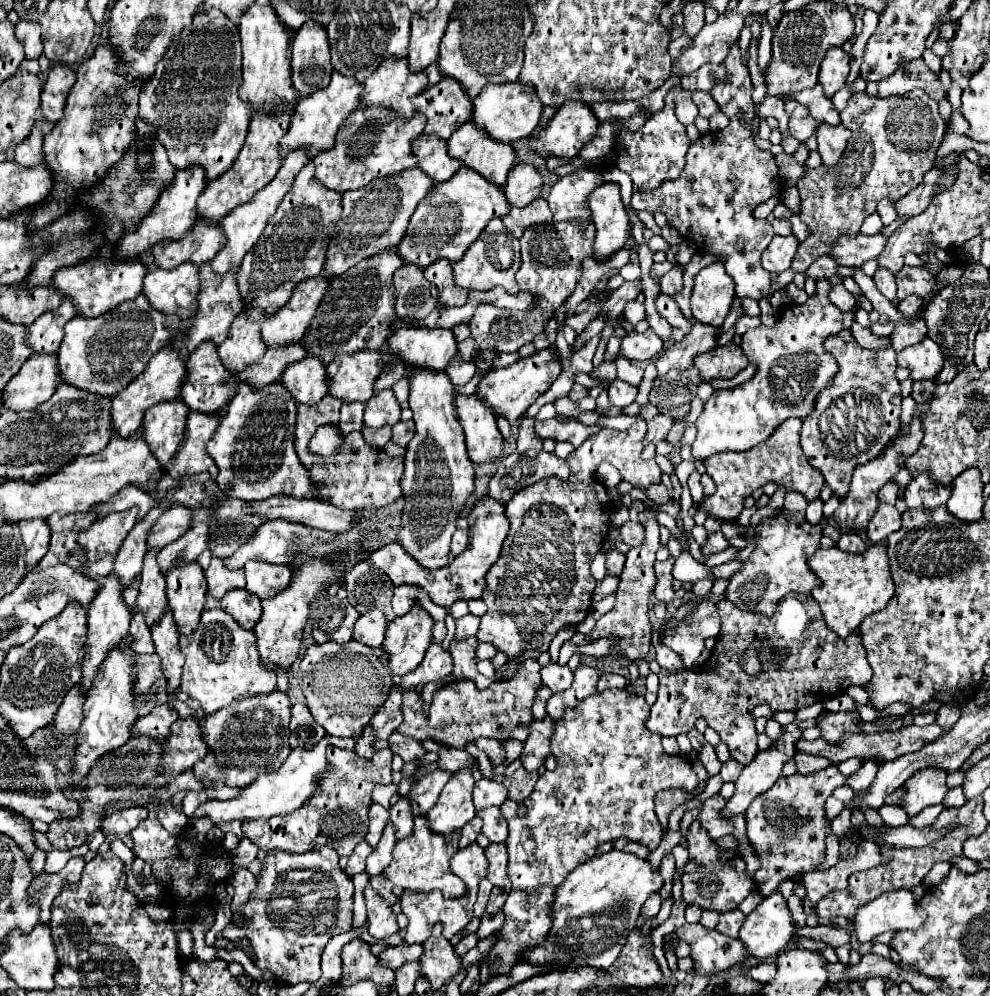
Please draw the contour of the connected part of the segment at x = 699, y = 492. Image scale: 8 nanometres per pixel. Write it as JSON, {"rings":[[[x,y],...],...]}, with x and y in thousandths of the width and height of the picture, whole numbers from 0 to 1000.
{"rings":[[[702,472],[702,474],[698,474],[698,478],[696,478],[696,482],[694,482],[694,488],[696,488],[698,498],[700,498],[700,502],[702,502],[702,504],[710,500],[710,490],[708,490],[706,480],[708,480],[708,478],[706,478],[706,474]]]}

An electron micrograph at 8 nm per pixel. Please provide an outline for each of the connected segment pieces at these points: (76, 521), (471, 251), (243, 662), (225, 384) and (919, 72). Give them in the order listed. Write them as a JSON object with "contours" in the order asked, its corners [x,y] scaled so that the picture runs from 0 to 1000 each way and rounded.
{"contours":[[[[78,514],[70,518],[60,518],[54,522],[56,522],[56,534],[52,536],[49,552],[35,572],[49,570],[56,566],[68,566],[82,574],[82,566],[86,566],[86,560],[84,560],[82,548],[76,542],[78,542],[78,534],[88,530],[94,524],[94,520],[90,520],[90,516]]],[[[498,219],[484,239],[472,249],[470,257],[458,265],[458,279],[464,289],[470,291],[496,291],[500,287],[510,289],[514,295],[522,295],[522,281],[520,275],[526,269],[524,259],[524,241],[508,227],[506,219]]],[[[223,610],[207,612],[195,639],[183,639],[181,649],[187,657],[183,693],[201,703],[207,717],[215,717],[221,711],[231,709],[235,703],[278,693],[280,679],[278,675],[268,675],[268,671],[262,669],[256,635],[243,633],[229,614],[223,614]]],[[[203,345],[203,349],[191,357],[187,369],[189,378],[183,386],[181,402],[185,402],[191,412],[213,416],[231,406],[231,394],[235,394],[231,382],[235,382],[237,376],[223,369],[217,345]]],[[[922,60],[922,64],[912,64],[910,68],[906,68],[906,72],[890,80],[886,84],[886,96],[888,98],[912,96],[922,88],[930,88],[944,102],[951,102],[953,98],[957,98],[957,90],[953,88],[951,80],[946,78],[944,72],[936,68],[932,60]]]]}

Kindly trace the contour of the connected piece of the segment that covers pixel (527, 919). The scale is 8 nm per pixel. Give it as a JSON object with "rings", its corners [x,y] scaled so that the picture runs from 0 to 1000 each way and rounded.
{"rings":[[[615,691],[615,693],[611,693],[611,695],[603,695],[603,697],[599,697],[599,699],[591,701],[591,703],[587,703],[581,711],[573,711],[571,717],[561,725],[561,735],[559,735],[559,739],[557,739],[557,757],[561,759],[563,769],[561,769],[559,775],[551,775],[551,777],[544,779],[544,783],[542,783],[542,787],[540,787],[540,793],[538,793],[536,799],[530,801],[530,805],[528,805],[530,811],[532,811],[530,819],[524,819],[524,817],[522,817],[522,813],[524,813],[524,807],[522,807],[522,805],[518,805],[518,803],[514,803],[514,801],[508,805],[506,817],[508,817],[508,821],[510,821],[512,827],[514,827],[514,839],[512,839],[510,849],[512,849],[512,855],[514,855],[512,878],[514,878],[514,884],[516,884],[516,896],[514,896],[512,906],[510,906],[510,910],[508,910],[510,926],[508,926],[508,930],[500,936],[502,946],[500,946],[500,948],[496,950],[496,954],[494,954],[494,964],[496,964],[496,968],[494,968],[494,982],[506,980],[506,978],[512,980],[512,978],[516,976],[516,972],[526,966],[528,958],[530,958],[534,952],[546,950],[546,948],[551,946],[551,942],[553,942],[553,938],[555,938],[555,934],[557,934],[557,930],[559,930],[559,920],[557,920],[557,918],[559,918],[559,916],[557,916],[557,914],[559,914],[559,898],[561,898],[563,890],[571,884],[571,880],[573,880],[579,871],[583,871],[583,867],[589,867],[591,863],[599,861],[599,857],[603,855],[603,851],[605,851],[607,847],[611,847],[611,845],[615,845],[615,843],[621,843],[621,841],[637,841],[637,843],[641,843],[641,845],[649,845],[656,853],[662,853],[662,851],[666,849],[666,845],[668,845],[668,839],[670,839],[670,831],[668,831],[668,827],[666,827],[666,823],[664,823],[664,819],[662,819],[662,813],[660,813],[660,801],[662,801],[662,797],[664,797],[666,793],[672,793],[672,791],[690,791],[690,793],[696,793],[696,795],[704,791],[706,783],[704,783],[704,777],[702,777],[700,771],[698,771],[698,765],[692,763],[692,761],[688,761],[688,759],[674,759],[672,753],[670,753],[670,749],[668,749],[668,739],[664,739],[662,735],[656,735],[656,733],[652,731],[654,721],[656,721],[656,707],[652,705],[652,701],[649,701],[647,697],[637,697],[637,695],[633,695],[631,691],[629,691],[629,693]]]}

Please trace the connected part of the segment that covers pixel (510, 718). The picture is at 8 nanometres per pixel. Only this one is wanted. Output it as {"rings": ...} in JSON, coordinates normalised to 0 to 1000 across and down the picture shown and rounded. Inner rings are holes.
{"rings":[[[530,663],[518,683],[500,683],[490,693],[482,693],[476,683],[460,683],[437,695],[433,713],[429,713],[429,705],[425,697],[413,691],[407,695],[407,707],[405,707],[407,725],[401,731],[401,735],[419,741],[423,745],[435,741],[447,749],[466,751],[466,753],[486,739],[512,743],[518,731],[534,729],[538,725],[536,709],[540,703],[540,695],[546,689],[544,673],[546,667],[542,663]]]}

